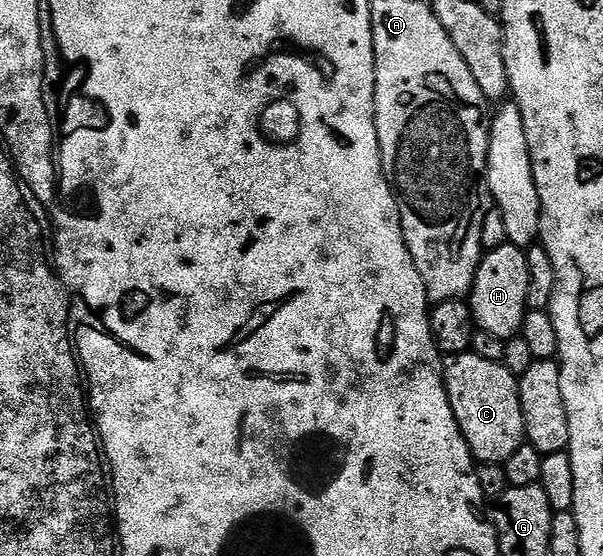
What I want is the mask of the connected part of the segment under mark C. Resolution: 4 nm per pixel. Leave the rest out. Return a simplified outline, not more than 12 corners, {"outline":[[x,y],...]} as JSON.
{"outline":[[469,352],[445,358],[454,418],[475,462],[526,436],[514,377]]}

